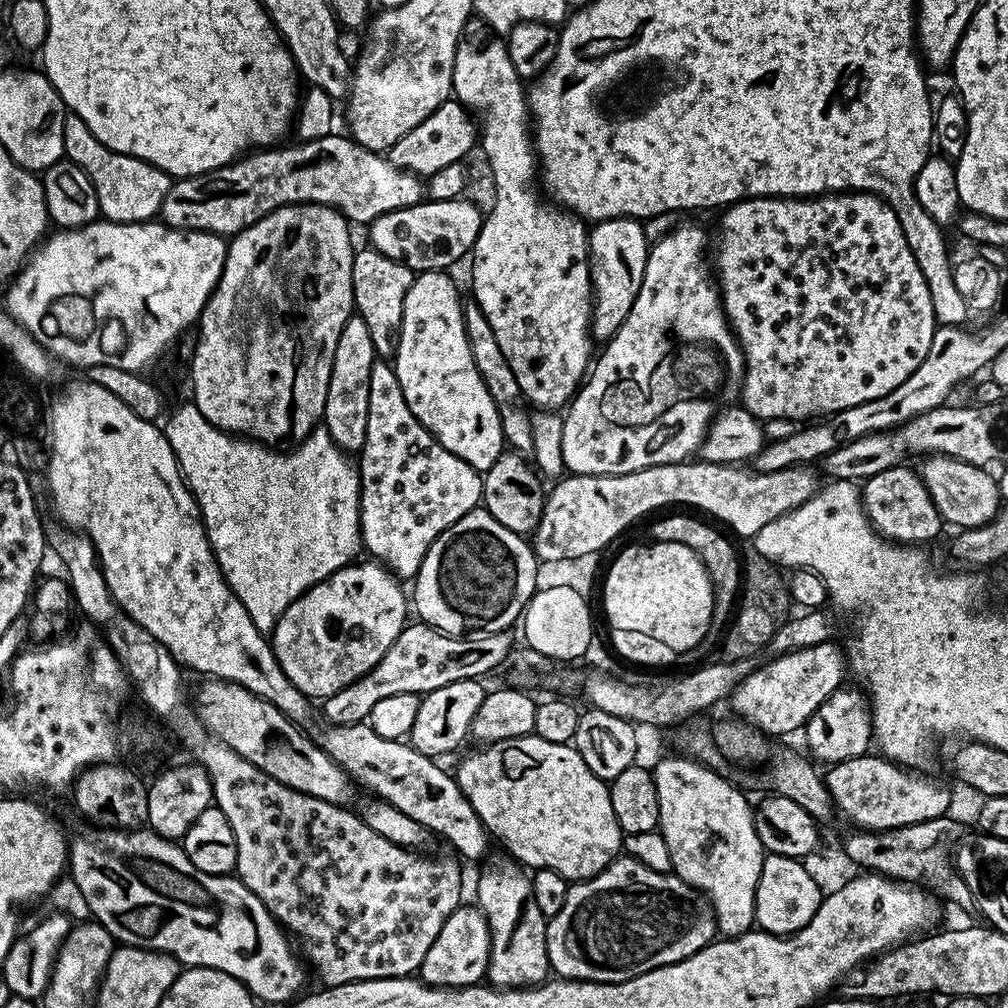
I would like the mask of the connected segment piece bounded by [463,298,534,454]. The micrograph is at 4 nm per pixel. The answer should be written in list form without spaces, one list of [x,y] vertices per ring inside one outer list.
[[[465,299],[463,306],[470,354],[474,354],[474,366],[478,366],[478,374],[482,374],[482,382],[486,390],[490,390],[490,398],[494,398],[494,406],[498,406],[498,418],[502,422],[505,445],[514,452],[531,453],[534,446],[532,412],[528,400],[522,394],[522,386],[518,386],[518,378],[514,378],[514,370],[510,370],[510,362],[506,362],[506,354],[502,354],[502,349],[498,347],[498,338],[494,338],[494,329],[491,328],[490,322],[486,322],[486,314],[482,314],[475,299]]]

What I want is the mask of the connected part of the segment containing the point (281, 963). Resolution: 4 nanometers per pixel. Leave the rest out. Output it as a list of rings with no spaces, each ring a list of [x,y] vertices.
[[[151,830],[88,831],[92,832],[71,837],[70,868],[77,872],[72,871],[86,898],[91,919],[101,924],[113,941],[130,948],[164,952],[184,966],[222,970],[222,974],[242,982],[260,1002],[287,1005],[305,991],[305,965],[294,951],[293,941],[263,902],[235,875],[215,876],[198,870],[177,841],[162,838]]]

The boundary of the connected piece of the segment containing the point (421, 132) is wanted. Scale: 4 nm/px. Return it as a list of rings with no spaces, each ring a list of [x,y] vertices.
[[[449,98],[445,104],[438,106],[438,110],[434,110],[434,114],[430,114],[430,118],[418,122],[410,134],[402,134],[402,138],[398,138],[398,142],[394,142],[394,146],[388,149],[386,158],[396,168],[427,178],[442,170],[442,166],[461,163],[465,159],[463,156],[472,147],[475,149],[477,144],[478,124],[473,113],[459,100]]]

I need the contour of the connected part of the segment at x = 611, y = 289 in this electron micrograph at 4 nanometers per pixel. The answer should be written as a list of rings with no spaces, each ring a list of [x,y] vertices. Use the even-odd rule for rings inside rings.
[[[619,216],[609,220],[600,220],[591,225],[588,233],[588,269],[592,279],[592,339],[596,342],[607,342],[613,334],[626,322],[630,314],[630,306],[634,306],[634,298],[638,298],[638,290],[642,290],[642,274],[646,274],[646,258],[650,247],[650,239],[644,233],[645,225],[632,216]]]

